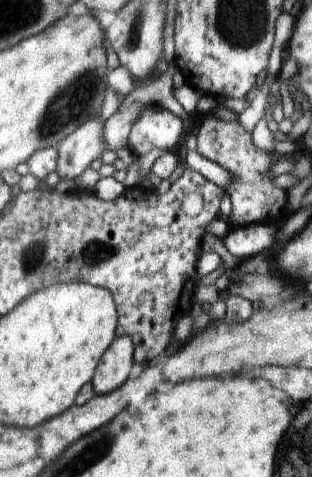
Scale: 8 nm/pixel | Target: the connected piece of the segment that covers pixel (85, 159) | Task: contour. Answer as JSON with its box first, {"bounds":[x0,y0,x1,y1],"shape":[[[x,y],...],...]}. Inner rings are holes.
{"bounds":[56,117,105,180],"shape":[[[93,117],[56,145],[58,151],[56,171],[61,179],[75,180],[93,160],[101,157],[105,149],[103,124],[98,117]]]}

